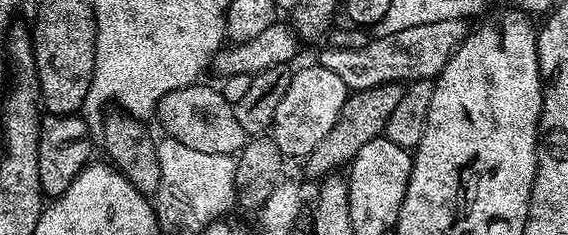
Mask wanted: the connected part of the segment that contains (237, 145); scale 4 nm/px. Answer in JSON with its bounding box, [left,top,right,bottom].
[157,82,247,156]

